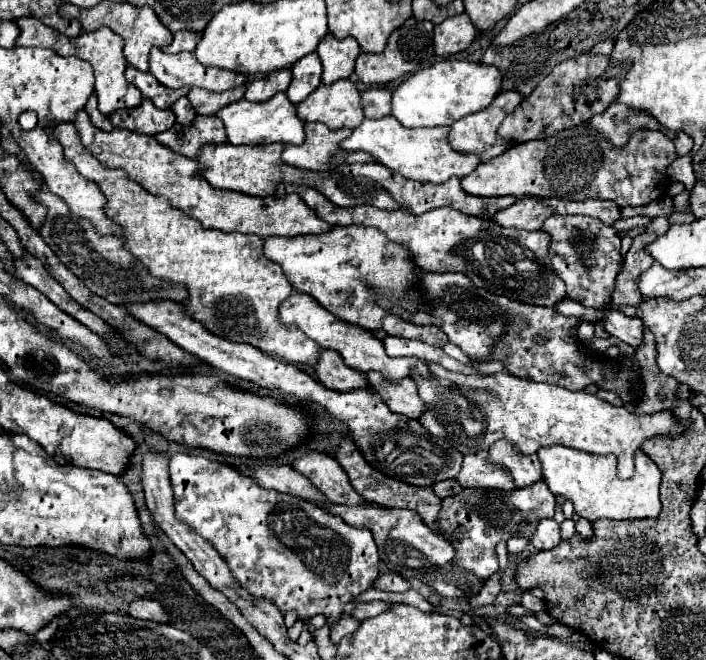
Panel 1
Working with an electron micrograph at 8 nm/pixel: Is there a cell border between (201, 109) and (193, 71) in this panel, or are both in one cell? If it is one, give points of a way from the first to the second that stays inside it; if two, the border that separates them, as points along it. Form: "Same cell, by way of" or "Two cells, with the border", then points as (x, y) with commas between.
Two cells, with the border (188, 89), (192, 87), (201, 87), (202, 89), (208, 91), (223, 93), (224, 91), (235, 89), (240, 85), (247, 84)

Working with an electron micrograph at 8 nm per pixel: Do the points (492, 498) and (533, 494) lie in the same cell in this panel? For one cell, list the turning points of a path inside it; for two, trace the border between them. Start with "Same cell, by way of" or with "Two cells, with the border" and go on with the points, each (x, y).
Same cell, by way of (523, 502), (534, 499)

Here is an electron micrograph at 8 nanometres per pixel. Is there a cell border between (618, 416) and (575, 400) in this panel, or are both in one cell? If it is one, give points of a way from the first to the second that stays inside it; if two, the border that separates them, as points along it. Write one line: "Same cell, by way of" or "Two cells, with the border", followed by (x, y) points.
Same cell, by way of (594, 422)

